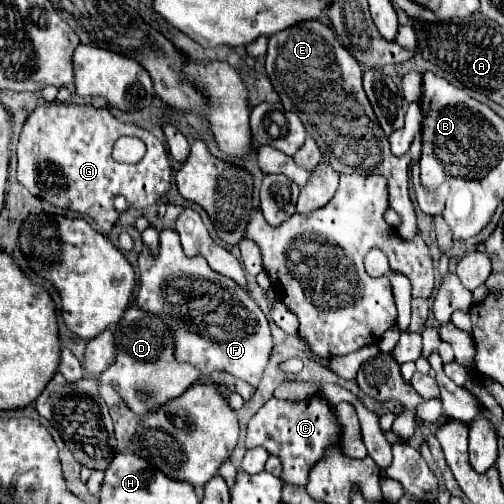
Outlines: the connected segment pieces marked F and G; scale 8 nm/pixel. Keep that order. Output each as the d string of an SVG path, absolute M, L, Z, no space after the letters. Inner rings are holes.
M176 230L160 232L156 254L152 254L150 246L138 254L138 270L138 294L130 306L154 314L170 328L176 362L196 366L202 378L224 370L238 380L258 386L272 350L272 336L264 312L250 298L248 290L232 278L214 272L202 256L186 256Z
M48 104L38 106L26 120L20 142L18 142L18 182L34 196L48 200L50 204L74 210L80 214L86 214L102 232L108 232L114 222L118 220L118 214L114 210L114 198L118 194L126 196L130 206L144 208L148 204L154 204L158 198L162 198L170 188L170 164L164 150L164 144L152 136L148 130L138 128L134 124L122 124L112 114L108 114L106 108L94 108L94 106L80 106L80 104ZM120 136L136 136L146 144L146 156L136 164L118 164L112 158L112 146Z

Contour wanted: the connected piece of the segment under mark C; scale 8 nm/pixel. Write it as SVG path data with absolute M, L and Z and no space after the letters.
M314 396L306 404L292 404L286 400L270 398L248 422L246 448L264 446L270 454L282 460L284 466L282 480L302 486L308 482L310 468L322 458L324 448L338 436L340 436L340 426L328 402L318 400Z

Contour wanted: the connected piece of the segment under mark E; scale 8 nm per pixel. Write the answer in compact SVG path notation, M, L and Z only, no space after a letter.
M306 20L270 36L266 72L286 110L300 116L306 132L316 140L324 160L336 172L378 174L388 180L390 206L402 218L396 232L404 242L416 238L418 222L408 194L408 170L420 158L420 136L406 156L394 156L388 150L388 140L382 136L384 132L362 90L362 68L332 30L318 20Z

